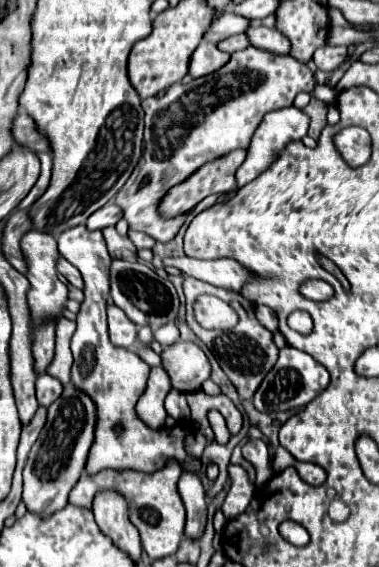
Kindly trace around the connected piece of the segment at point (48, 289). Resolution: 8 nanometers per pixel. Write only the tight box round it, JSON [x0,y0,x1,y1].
[21,230,67,326]

